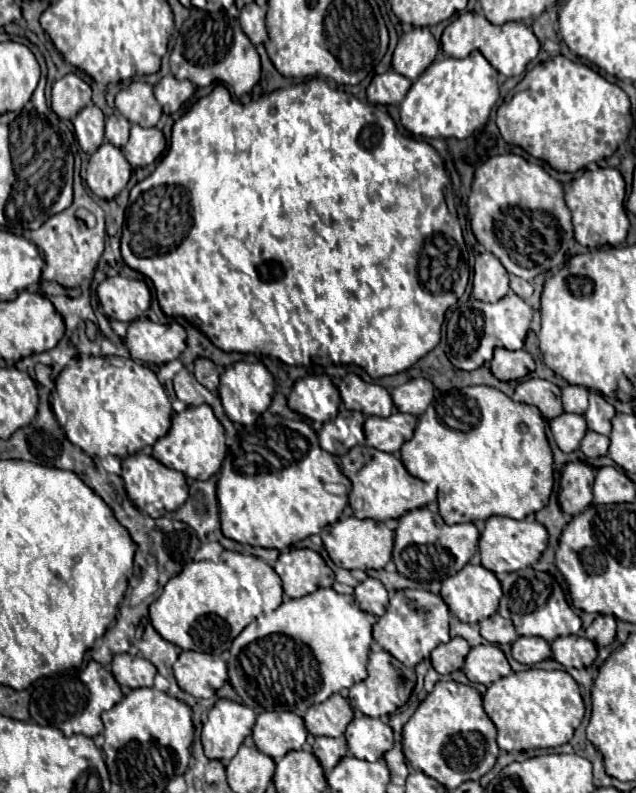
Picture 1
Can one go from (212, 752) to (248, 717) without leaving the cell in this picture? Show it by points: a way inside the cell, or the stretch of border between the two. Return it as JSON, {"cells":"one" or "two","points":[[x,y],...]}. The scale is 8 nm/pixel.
{"cells":"one","points":[[221,728]]}

